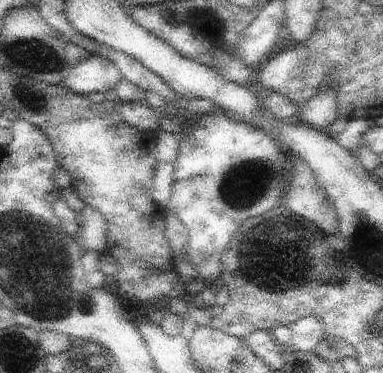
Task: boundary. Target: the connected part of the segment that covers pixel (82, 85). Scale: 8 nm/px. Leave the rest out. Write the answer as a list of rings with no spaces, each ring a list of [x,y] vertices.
[[[90,54],[84,62],[68,67],[67,75],[63,77],[60,84],[68,90],[88,95],[116,89],[122,78],[122,74],[114,63],[102,56]]]

